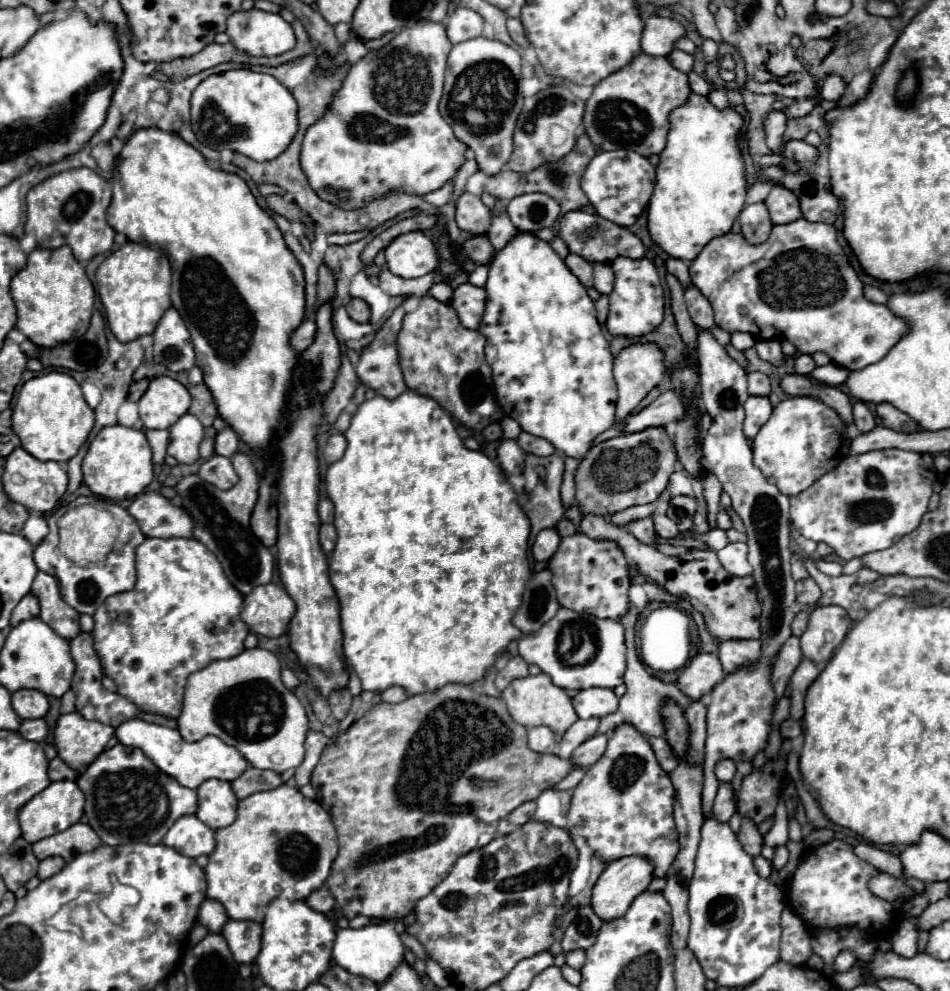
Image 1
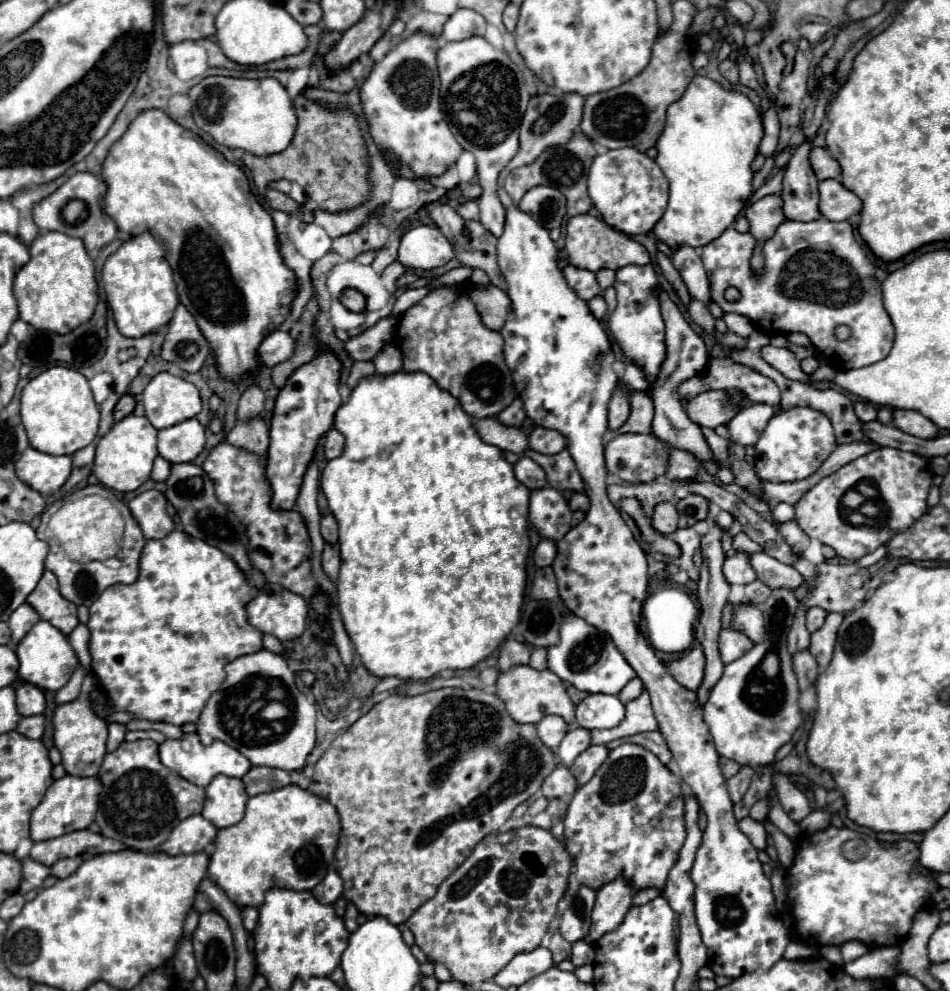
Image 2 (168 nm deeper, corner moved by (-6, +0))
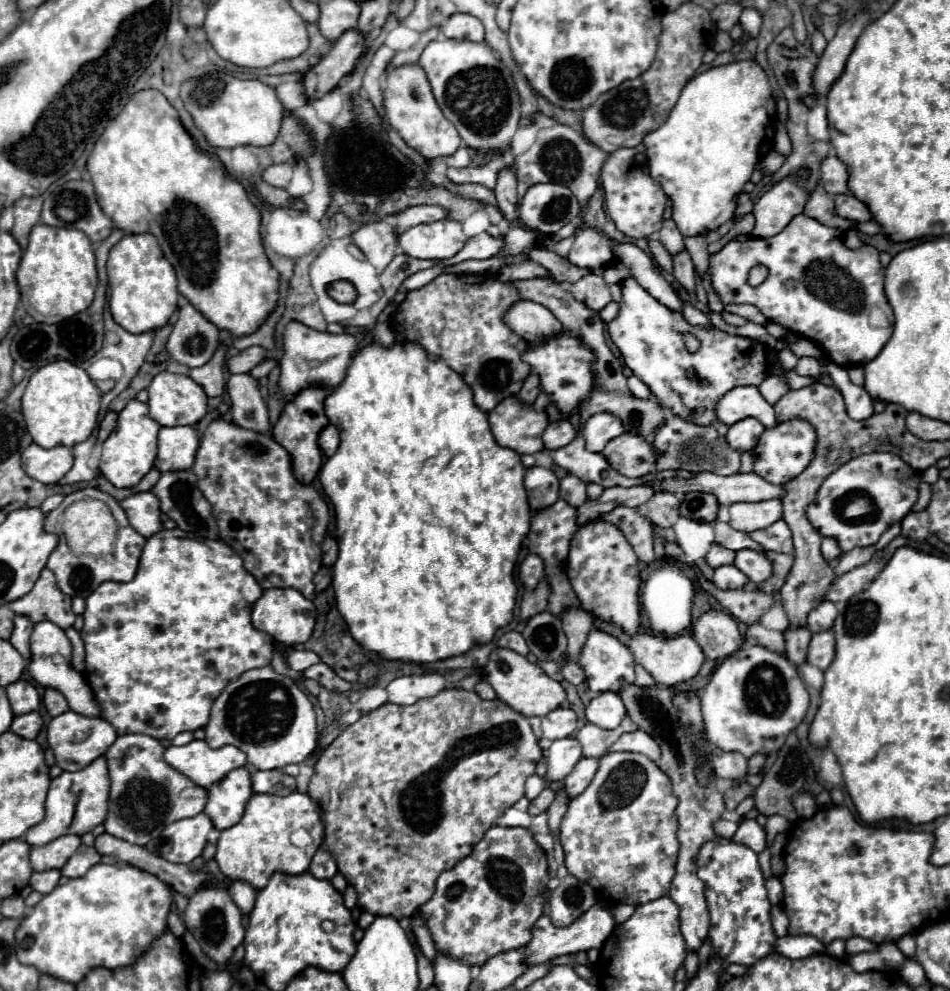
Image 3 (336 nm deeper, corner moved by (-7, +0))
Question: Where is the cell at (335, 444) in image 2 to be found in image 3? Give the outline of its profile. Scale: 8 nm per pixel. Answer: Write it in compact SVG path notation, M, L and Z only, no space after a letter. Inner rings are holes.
M329 423L327 427L323 427L321 433L319 433L317 443L319 443L319 449L321 449L327 457L331 457L331 455L337 451L337 447L339 447L339 431L337 431L337 427L333 427L331 423Z

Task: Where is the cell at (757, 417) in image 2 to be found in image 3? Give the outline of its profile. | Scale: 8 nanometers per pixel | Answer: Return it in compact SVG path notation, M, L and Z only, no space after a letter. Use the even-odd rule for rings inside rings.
M749 417L749 419L737 421L729 427L727 443L737 451L751 451L757 445L757 439L761 437L763 431L765 431L765 427L757 419Z

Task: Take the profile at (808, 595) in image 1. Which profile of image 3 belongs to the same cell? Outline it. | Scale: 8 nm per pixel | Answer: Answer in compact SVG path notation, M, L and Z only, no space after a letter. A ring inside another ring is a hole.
M751 549L737 551L737 557L735 557L733 565L741 573L745 573L749 577L749 581L753 581L753 583L761 583L767 577L771 577L771 563L769 563L769 559L763 553L757 553L757 551L751 551Z

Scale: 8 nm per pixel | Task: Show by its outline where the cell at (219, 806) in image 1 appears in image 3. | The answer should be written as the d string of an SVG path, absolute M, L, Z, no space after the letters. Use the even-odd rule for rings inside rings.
M245 767L233 769L221 781L213 783L209 789L209 801L203 809L211 817L213 825L223 831L241 821L245 805L253 795L251 773Z

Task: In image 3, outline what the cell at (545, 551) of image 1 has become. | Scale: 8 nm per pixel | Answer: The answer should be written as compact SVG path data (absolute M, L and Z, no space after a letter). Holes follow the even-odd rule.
M527 555L527 559L519 565L519 579L527 591L533 591L543 579L543 559L537 555Z

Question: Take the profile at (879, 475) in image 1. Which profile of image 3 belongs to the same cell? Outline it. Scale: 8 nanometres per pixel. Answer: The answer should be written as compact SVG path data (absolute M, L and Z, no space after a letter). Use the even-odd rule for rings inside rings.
M893 453L859 455L857 459L851 459L849 463L845 463L837 471L833 471L833 475L829 475L823 481L815 501L807 509L807 517L823 537L837 539L837 543L843 551L849 551L853 547L875 545L879 541L881 533L889 525L901 521L911 511L911 507L917 501L919 481L921 481L921 475L917 471L913 471L901 457L897 457ZM857 493L867 495L871 499L873 511L859 519L843 519L841 511L837 511L837 503L843 497L857 495Z

